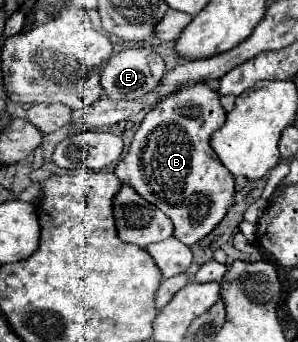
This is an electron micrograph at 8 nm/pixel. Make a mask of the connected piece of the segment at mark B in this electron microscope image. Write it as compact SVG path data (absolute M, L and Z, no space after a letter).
M196 82L192 86L182 86L172 96L160 100L142 120L140 128L134 134L130 150L124 160L118 162L114 174L128 186L132 186L140 196L158 206L174 224L174 236L186 246L196 244L208 236L226 216L226 210L234 206L234 176L228 174L224 164L216 158L216 152L210 146L210 138L224 124L226 112L220 104L220 94L208 82Z

